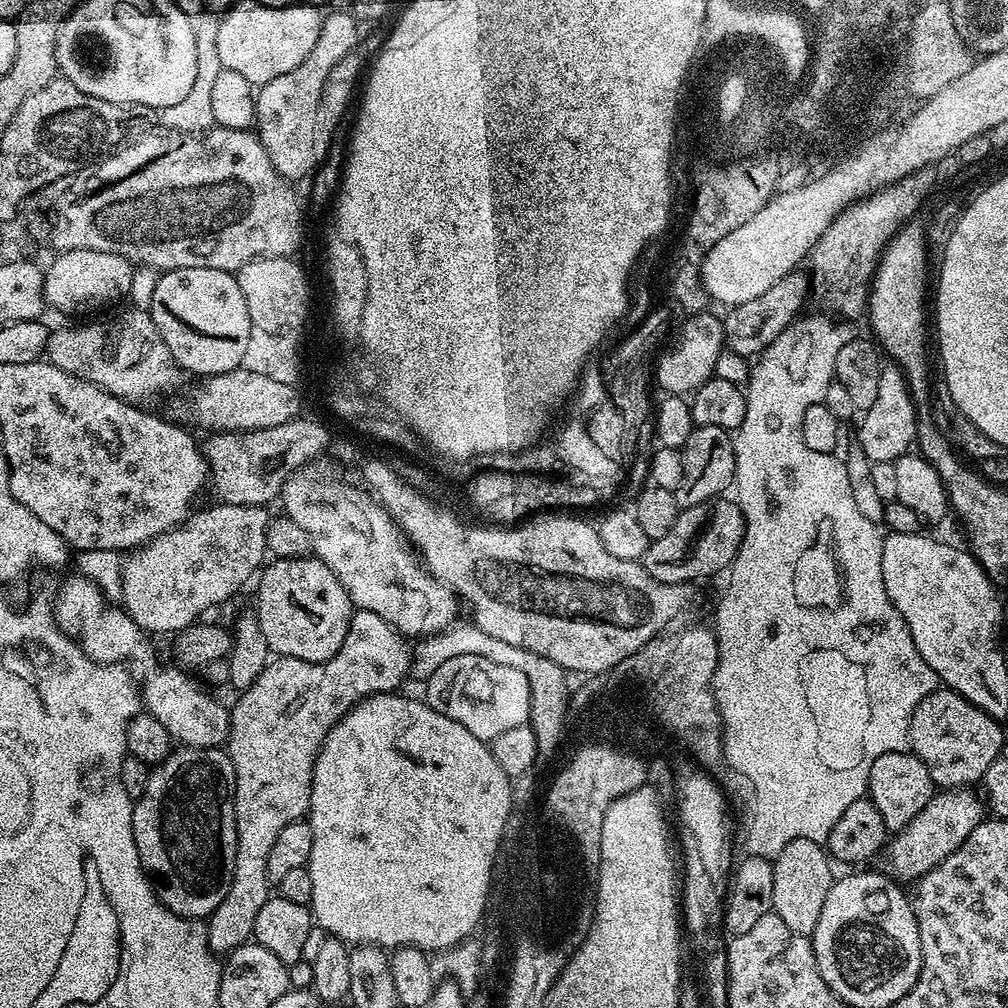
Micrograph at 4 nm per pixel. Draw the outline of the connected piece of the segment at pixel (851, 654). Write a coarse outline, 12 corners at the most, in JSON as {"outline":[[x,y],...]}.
{"outline":[[793,320],[732,437],[714,623],[747,855],[827,841],[938,687],[884,536],[802,418],[851,323]]}

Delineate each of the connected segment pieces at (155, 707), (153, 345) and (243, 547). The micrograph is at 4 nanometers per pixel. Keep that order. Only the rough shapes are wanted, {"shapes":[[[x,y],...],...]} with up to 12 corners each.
{"shapes":[[[179,667],[148,668],[143,707],[186,748],[221,747],[223,708]],[[151,311],[51,333],[47,359],[137,406],[182,377]],[[217,502],[127,553],[118,596],[179,634],[261,571],[269,509]]]}

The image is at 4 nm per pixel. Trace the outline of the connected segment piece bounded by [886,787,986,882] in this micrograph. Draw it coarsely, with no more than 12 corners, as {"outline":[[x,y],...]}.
{"outline":[[971,787],[937,791],[886,856],[915,882],[985,819]]}

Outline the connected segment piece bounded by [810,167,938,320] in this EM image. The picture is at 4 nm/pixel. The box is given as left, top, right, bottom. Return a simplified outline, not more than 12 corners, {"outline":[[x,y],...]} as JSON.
{"outline":[[920,168],[836,216],[810,253],[821,311],[867,311],[881,253],[936,180]]}

